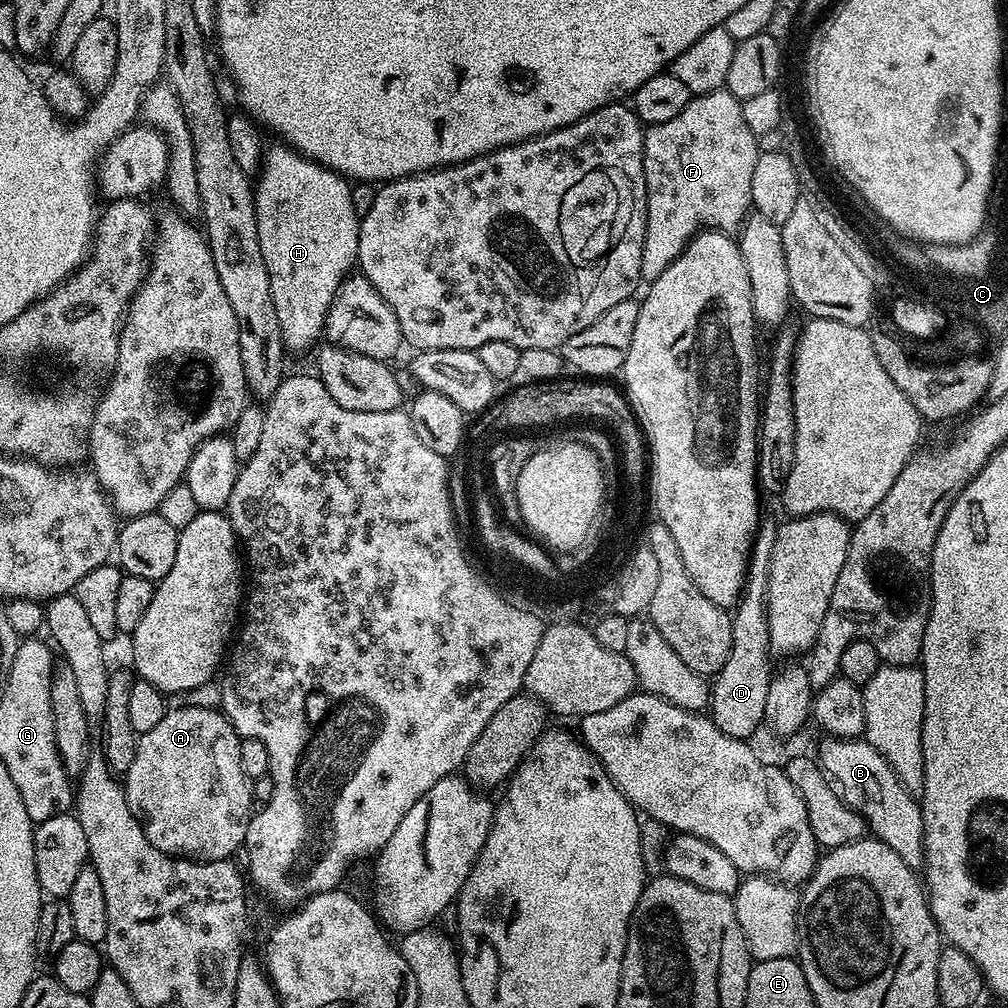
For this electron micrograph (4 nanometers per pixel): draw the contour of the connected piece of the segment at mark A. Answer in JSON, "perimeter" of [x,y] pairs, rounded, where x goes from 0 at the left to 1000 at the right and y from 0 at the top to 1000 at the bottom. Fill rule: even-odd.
{"perimeter":[[[175,702],[164,705],[153,724],[138,727],[133,756],[122,771],[123,791],[137,812],[145,831],[167,849],[185,853],[224,853],[239,844],[246,816],[252,809],[250,775],[240,764],[239,731],[221,705],[210,702]]]}

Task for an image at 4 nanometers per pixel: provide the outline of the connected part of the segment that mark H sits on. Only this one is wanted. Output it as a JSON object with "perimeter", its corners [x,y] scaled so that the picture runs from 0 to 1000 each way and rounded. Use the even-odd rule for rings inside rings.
{"perimeter":[[[281,141],[261,148],[257,175],[258,180],[255,178],[252,183],[256,244],[260,244],[260,256],[268,272],[268,292],[272,296],[272,308],[276,308],[276,323],[280,323],[282,344],[287,350],[298,349],[313,336],[318,336],[335,284],[354,261],[357,216],[352,214],[348,199],[350,184],[337,172],[306,158]]]}

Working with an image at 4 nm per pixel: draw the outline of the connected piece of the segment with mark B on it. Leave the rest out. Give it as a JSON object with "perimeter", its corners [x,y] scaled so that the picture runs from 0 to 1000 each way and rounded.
{"perimeter":[[[818,729],[813,738],[812,757],[817,769],[827,779],[840,802],[846,802],[857,811],[860,824],[874,833],[895,855],[907,863],[918,856],[917,809],[913,807],[913,796],[904,790],[887,764],[856,732],[834,732]]]}

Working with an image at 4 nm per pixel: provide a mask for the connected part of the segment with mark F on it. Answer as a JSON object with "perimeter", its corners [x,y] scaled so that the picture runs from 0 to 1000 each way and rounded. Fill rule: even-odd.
{"perimeter":[[[721,89],[701,91],[699,95],[688,94],[673,117],[648,123],[640,130],[641,228],[635,269],[640,279],[654,276],[695,227],[726,232],[737,223],[746,206],[744,180],[748,177],[748,161],[752,161],[753,156],[751,136],[744,125],[740,125],[740,117],[736,117],[736,102]]]}

